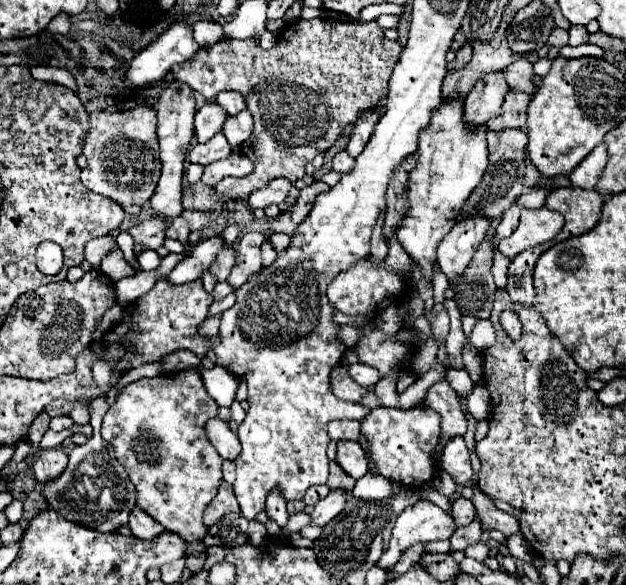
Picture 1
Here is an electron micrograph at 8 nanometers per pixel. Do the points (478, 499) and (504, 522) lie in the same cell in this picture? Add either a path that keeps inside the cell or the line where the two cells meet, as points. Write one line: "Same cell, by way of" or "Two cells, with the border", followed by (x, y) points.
Same cell, by way of (489, 513)

